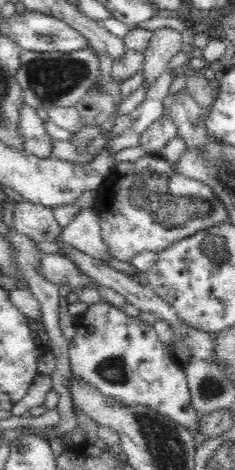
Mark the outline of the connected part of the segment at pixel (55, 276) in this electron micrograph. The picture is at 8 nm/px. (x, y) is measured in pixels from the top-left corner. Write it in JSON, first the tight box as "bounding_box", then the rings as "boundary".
{"bounding_box":[36,254,90,292],"boundary":[[[40,254],[36,271],[38,275],[58,286],[67,282],[72,286],[72,292],[78,287],[90,286],[86,274],[82,274],[73,261],[62,254]]]}

